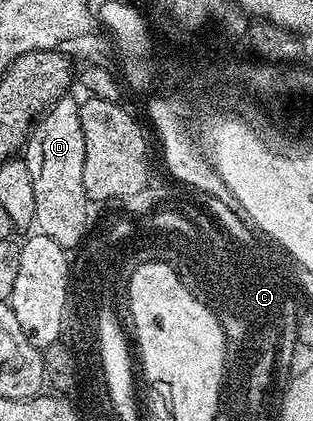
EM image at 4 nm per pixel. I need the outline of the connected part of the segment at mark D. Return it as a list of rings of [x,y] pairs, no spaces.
[[[72,96],[59,98],[57,102],[44,111],[42,117],[33,125],[28,141],[24,143],[22,157],[26,168],[30,168],[30,181],[34,183],[34,226],[37,231],[59,245],[73,246],[84,238],[80,232],[84,229],[84,195],[80,186],[80,169],[83,166],[83,154],[86,152],[86,136],[82,136],[82,120],[80,119],[80,102]]]

